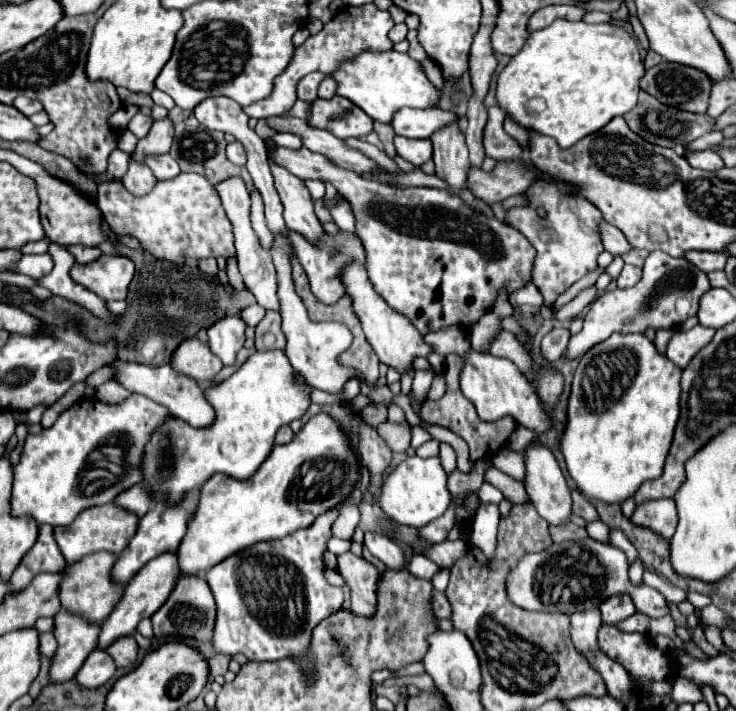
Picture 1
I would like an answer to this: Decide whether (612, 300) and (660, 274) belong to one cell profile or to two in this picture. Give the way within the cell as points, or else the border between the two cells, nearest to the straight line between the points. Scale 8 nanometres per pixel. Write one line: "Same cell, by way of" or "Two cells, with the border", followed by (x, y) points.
Same cell, by way of (612, 302)

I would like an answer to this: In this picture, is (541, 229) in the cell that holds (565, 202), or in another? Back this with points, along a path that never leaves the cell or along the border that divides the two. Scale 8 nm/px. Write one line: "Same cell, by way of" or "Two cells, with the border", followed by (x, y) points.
Same cell, by way of (556, 221)

